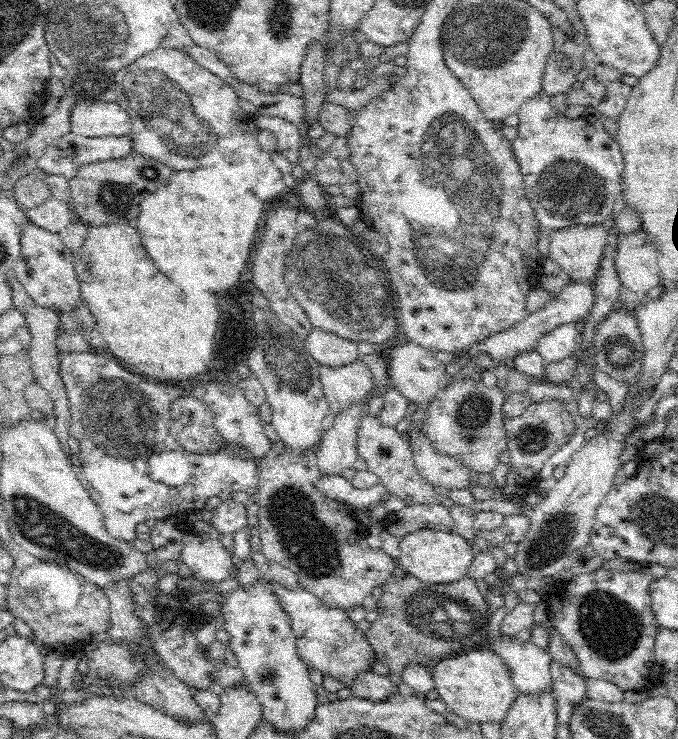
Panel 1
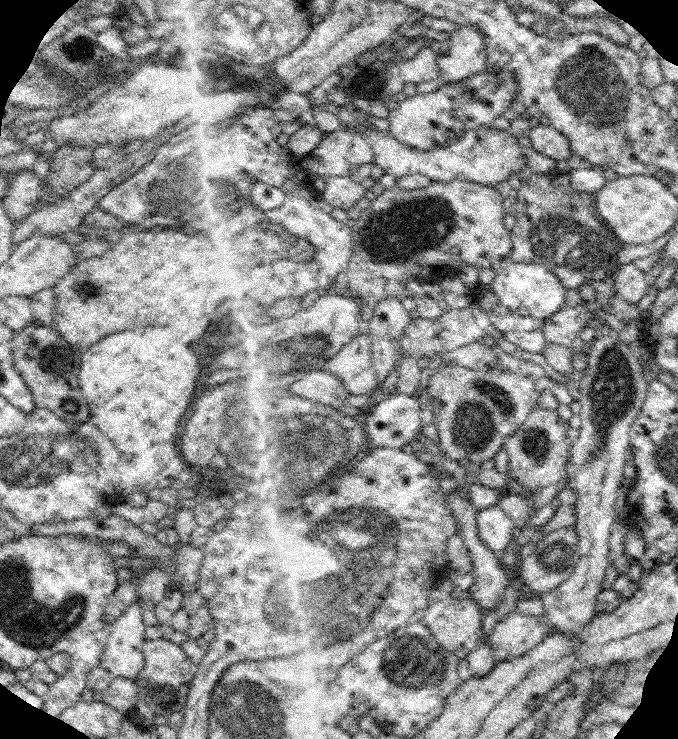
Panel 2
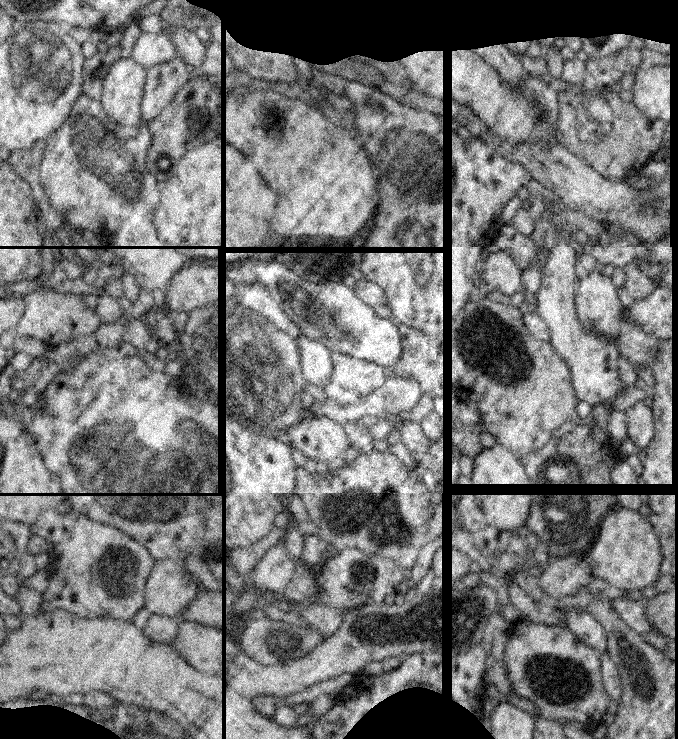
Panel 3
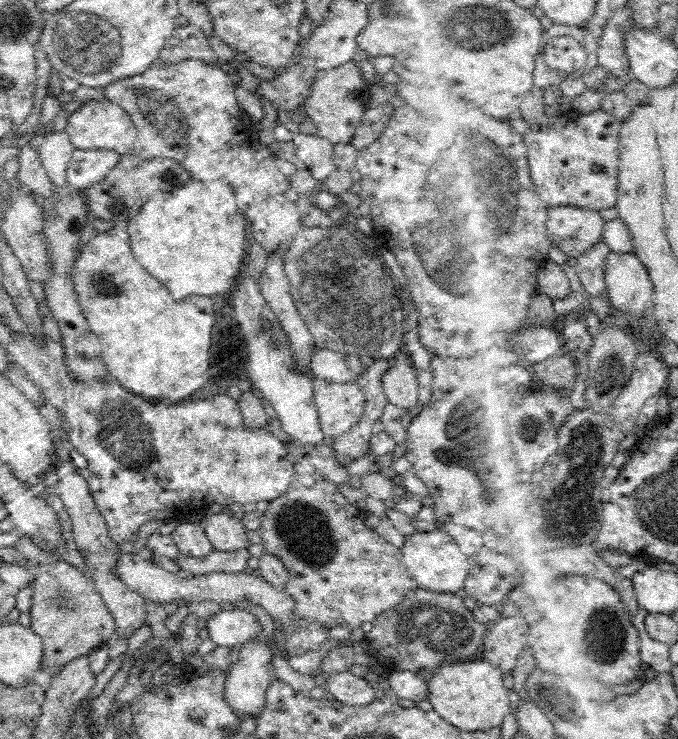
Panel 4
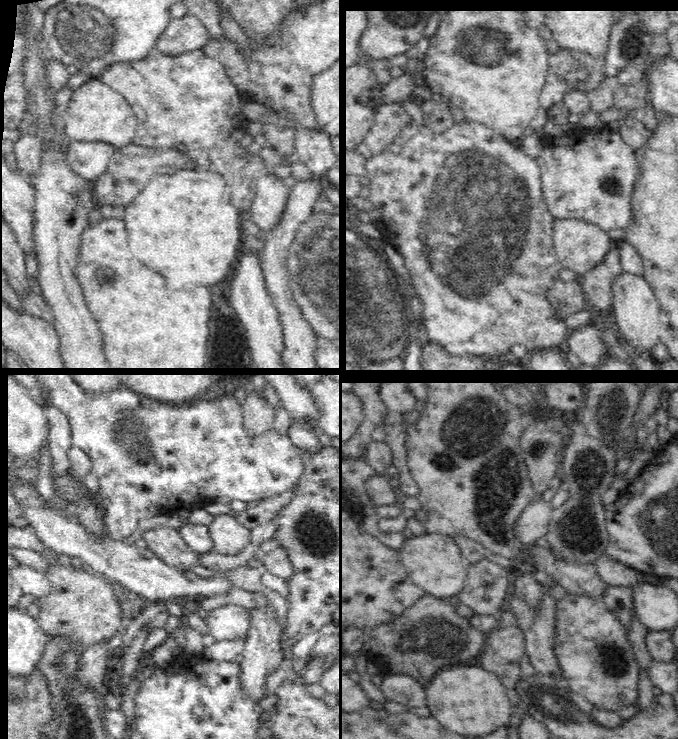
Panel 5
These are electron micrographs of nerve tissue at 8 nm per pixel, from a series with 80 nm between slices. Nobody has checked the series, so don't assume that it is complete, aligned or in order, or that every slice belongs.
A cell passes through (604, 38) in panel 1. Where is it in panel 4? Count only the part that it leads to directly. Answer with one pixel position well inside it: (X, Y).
(655, 60)

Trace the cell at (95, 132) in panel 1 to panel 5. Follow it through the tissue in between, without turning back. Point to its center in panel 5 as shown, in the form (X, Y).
(97, 114)

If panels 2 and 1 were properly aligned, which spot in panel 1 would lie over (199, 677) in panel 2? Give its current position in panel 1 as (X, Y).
(422, 34)

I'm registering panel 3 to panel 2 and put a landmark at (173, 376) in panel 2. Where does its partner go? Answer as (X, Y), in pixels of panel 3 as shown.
(237, 233)

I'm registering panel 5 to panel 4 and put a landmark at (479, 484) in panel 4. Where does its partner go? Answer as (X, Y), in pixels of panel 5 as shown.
(477, 490)

